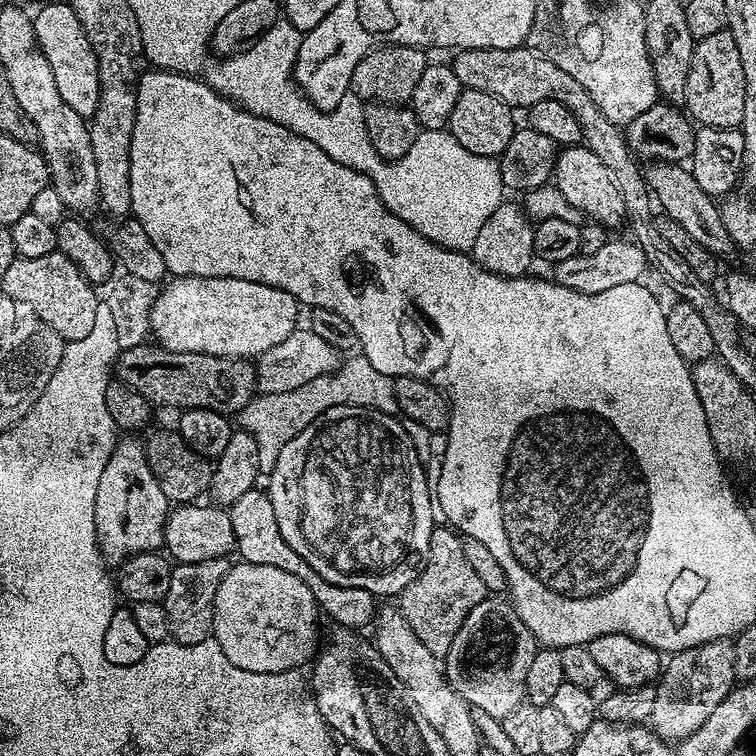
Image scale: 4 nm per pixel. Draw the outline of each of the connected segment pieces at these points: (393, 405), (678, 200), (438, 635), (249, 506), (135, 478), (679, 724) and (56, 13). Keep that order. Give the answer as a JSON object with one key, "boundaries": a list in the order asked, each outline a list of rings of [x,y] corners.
{"boundaries":[[[[337,370],[327,376],[314,378],[314,382],[306,382],[306,386],[298,386],[298,390],[286,390],[282,394],[266,394],[260,392],[252,397],[238,414],[238,424],[243,431],[252,435],[258,442],[258,466],[261,473],[270,474],[276,465],[276,456],[280,448],[290,438],[294,438],[314,418],[318,418],[326,410],[334,406],[362,406],[363,408],[377,408],[379,412],[400,412],[398,398],[392,389],[392,380],[386,374],[363,370],[364,372],[343,372]]],[[[652,162],[646,168],[646,181],[649,193],[654,197],[655,203],[667,219],[678,222],[694,242],[706,246],[713,256],[723,258],[731,248],[734,248],[732,236],[726,230],[726,222],[722,222],[717,201],[694,182],[691,171],[683,163]]],[[[433,527],[430,534],[430,550],[423,568],[399,593],[399,611],[422,640],[423,645],[434,655],[443,658],[448,655],[450,642],[462,626],[466,614],[486,599],[482,579],[475,574],[464,552],[465,541],[451,527]]],[[[259,487],[246,490],[242,498],[238,498],[227,509],[230,518],[230,526],[234,526],[234,538],[236,539],[236,552],[239,559],[245,564],[262,564],[266,566],[278,566],[280,570],[286,570],[295,576],[301,576],[310,586],[317,605],[325,617],[333,621],[333,625],[350,628],[353,630],[364,630],[368,623],[373,623],[378,612],[377,597],[370,590],[355,588],[354,586],[338,586],[326,578],[322,578],[307,562],[282,538],[282,534],[276,525],[274,518],[274,506],[270,502],[267,491]]],[[[124,438],[102,470],[98,494],[94,498],[94,526],[104,563],[119,566],[139,552],[155,552],[164,543],[164,523],[168,521],[170,501],[158,478],[150,470],[148,450],[136,438]]],[[[711,640],[681,652],[671,653],[662,668],[662,675],[655,685],[654,714],[650,721],[652,731],[673,742],[683,740],[710,714],[714,714],[718,702],[730,694],[737,683],[734,674],[734,650],[732,640]]],[[[60,2],[48,4],[40,13],[35,13],[32,25],[36,45],[54,72],[54,82],[58,84],[58,94],[62,94],[62,102],[66,102],[66,106],[76,110],[80,116],[91,118],[96,113],[100,98],[100,76],[96,73],[96,55],[82,30],[82,22],[78,22],[67,2]]]]}

